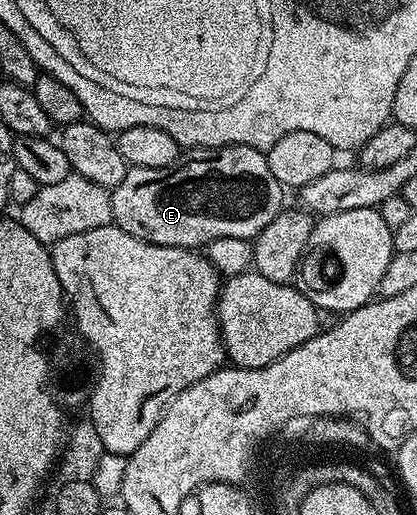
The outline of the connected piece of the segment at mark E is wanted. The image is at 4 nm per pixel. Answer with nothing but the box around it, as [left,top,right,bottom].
[112,144,286,249]

